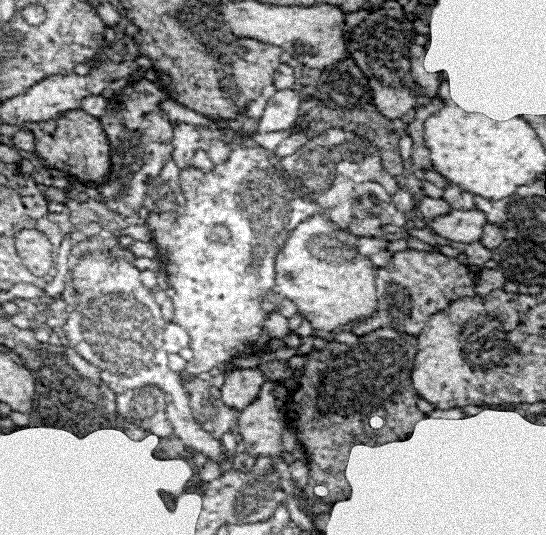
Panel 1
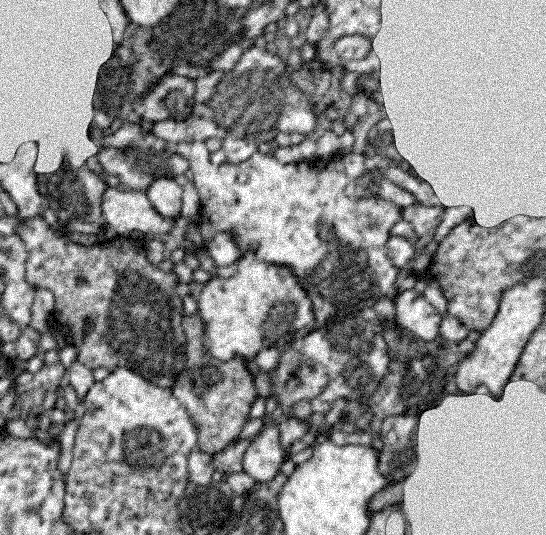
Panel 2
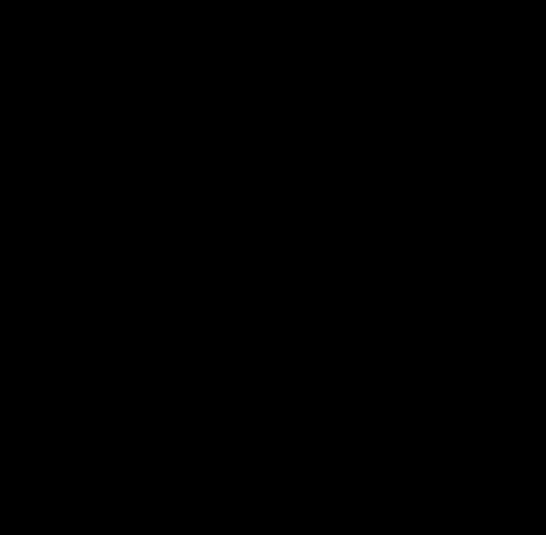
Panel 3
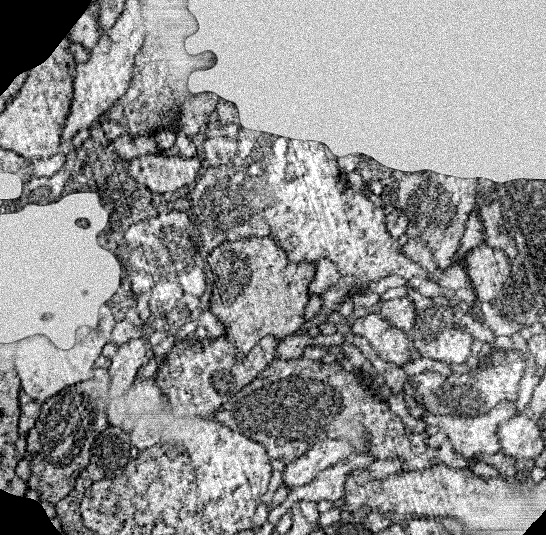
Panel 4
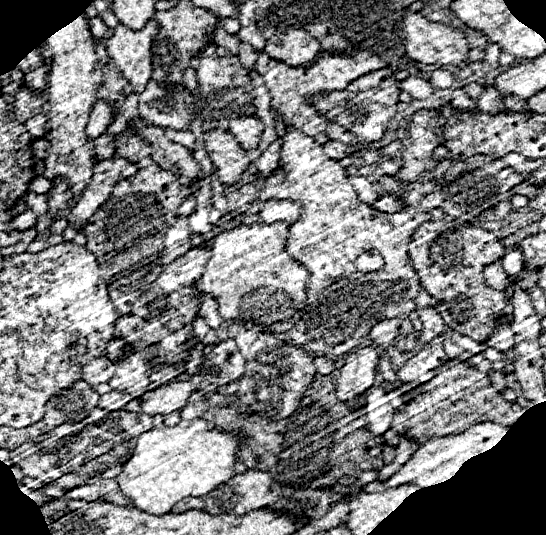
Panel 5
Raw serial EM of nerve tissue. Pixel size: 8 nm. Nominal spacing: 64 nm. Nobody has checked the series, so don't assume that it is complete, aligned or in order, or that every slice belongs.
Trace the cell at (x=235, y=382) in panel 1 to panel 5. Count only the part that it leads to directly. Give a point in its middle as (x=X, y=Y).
(x=246, y=131)

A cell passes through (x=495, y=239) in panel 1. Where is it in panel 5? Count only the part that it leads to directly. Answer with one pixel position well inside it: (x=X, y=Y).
(x=116, y=399)

